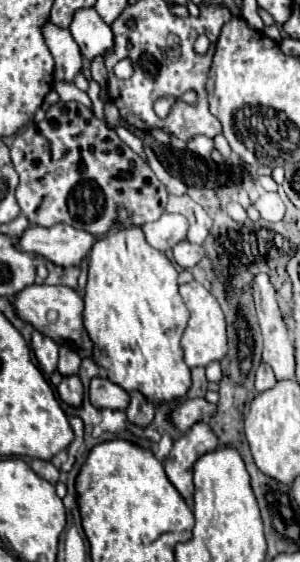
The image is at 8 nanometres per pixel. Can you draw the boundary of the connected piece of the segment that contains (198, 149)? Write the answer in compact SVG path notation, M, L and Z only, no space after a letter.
M203 136L191 138L191 140L187 142L187 148L189 148L191 152L195 152L197 156L201 156L201 158L209 158L209 156L211 156L211 150L213 150L213 140L211 140L211 138L203 138Z

